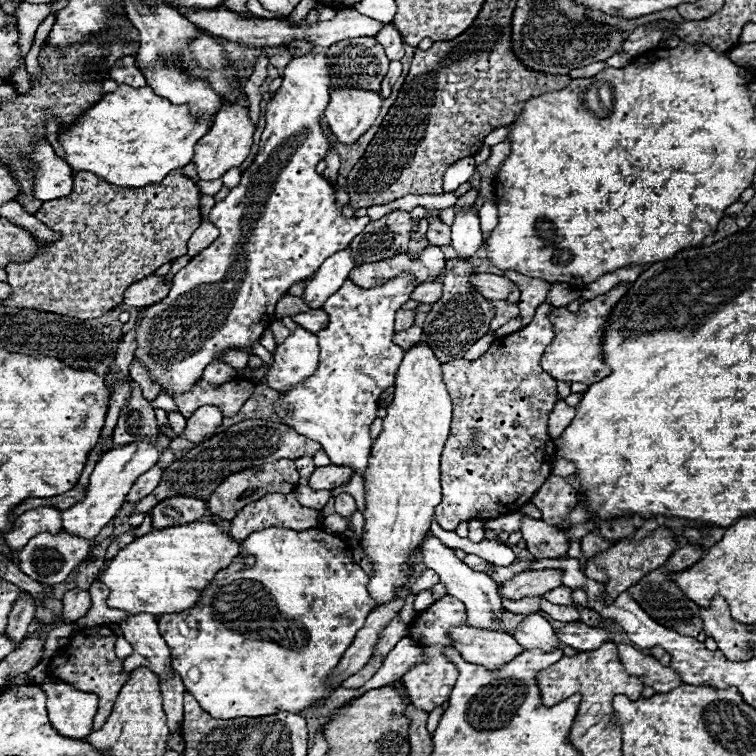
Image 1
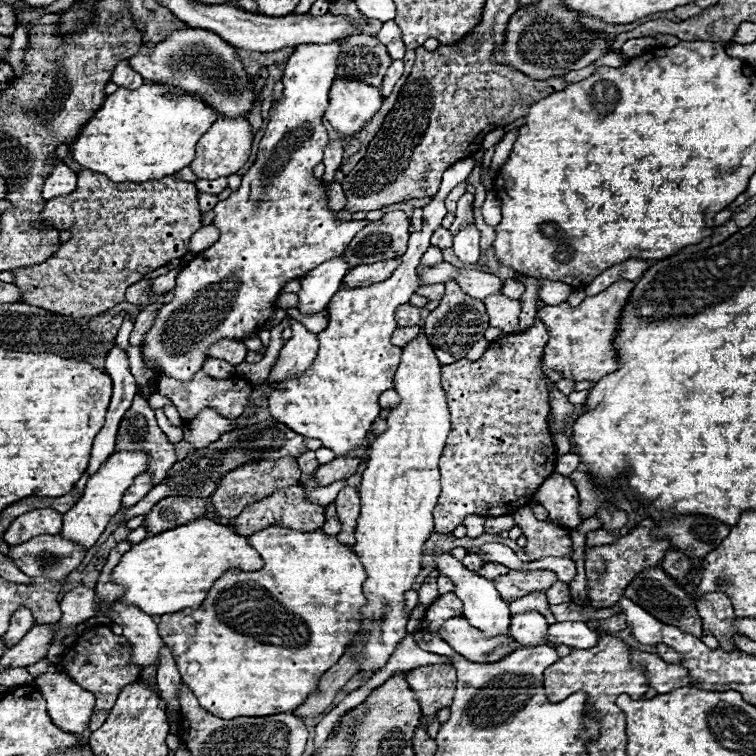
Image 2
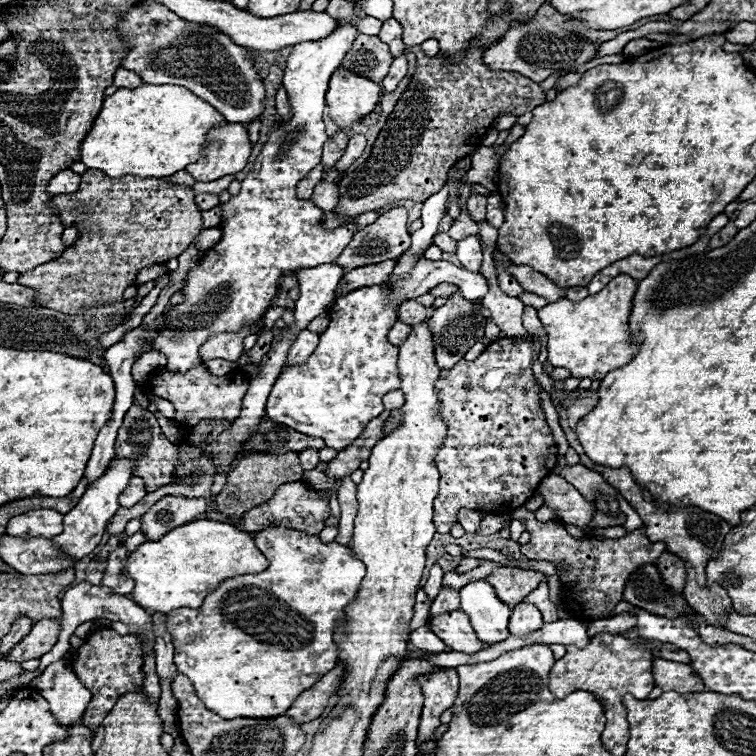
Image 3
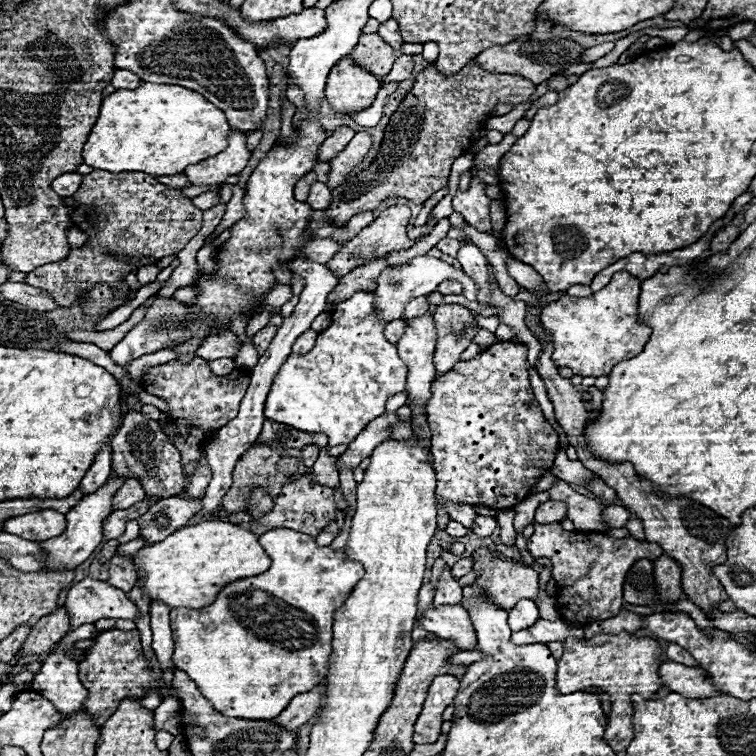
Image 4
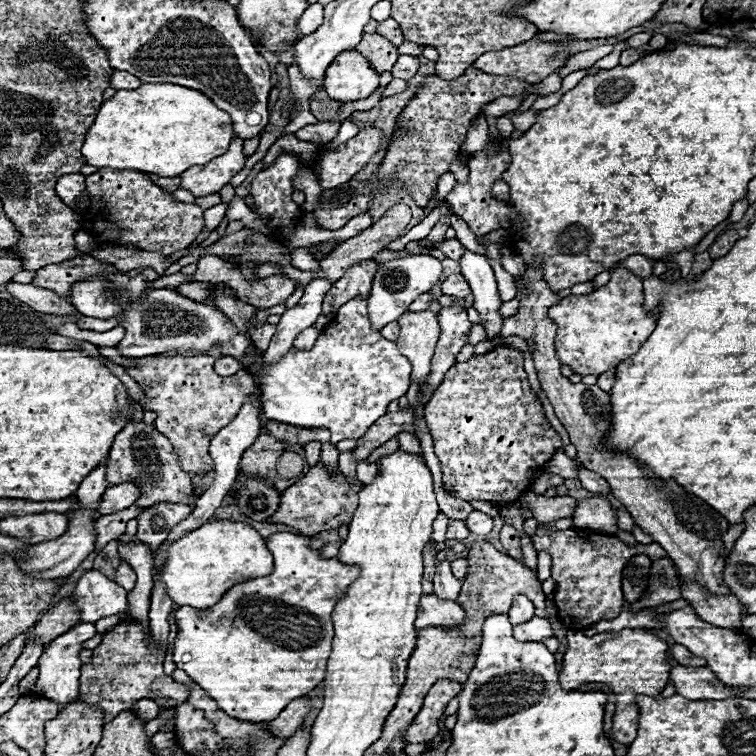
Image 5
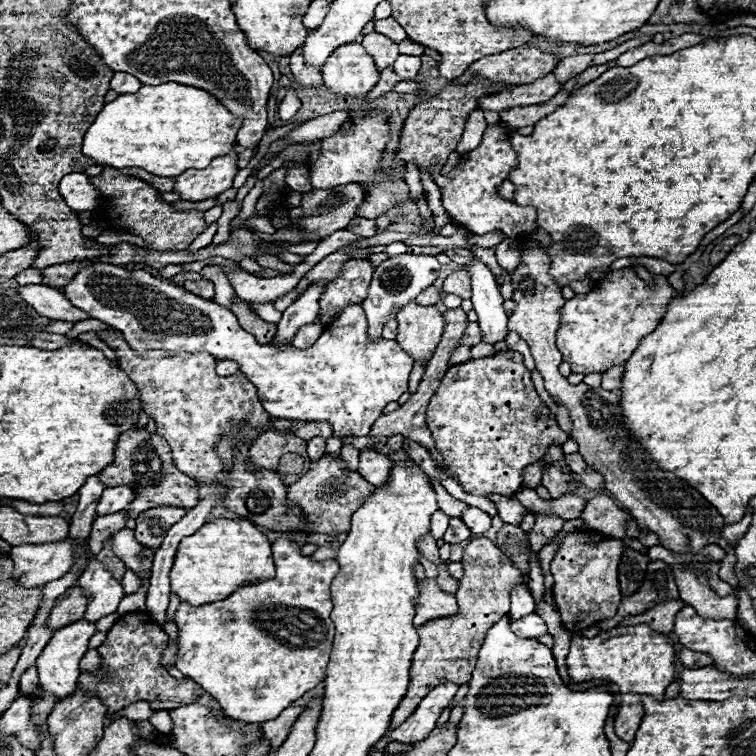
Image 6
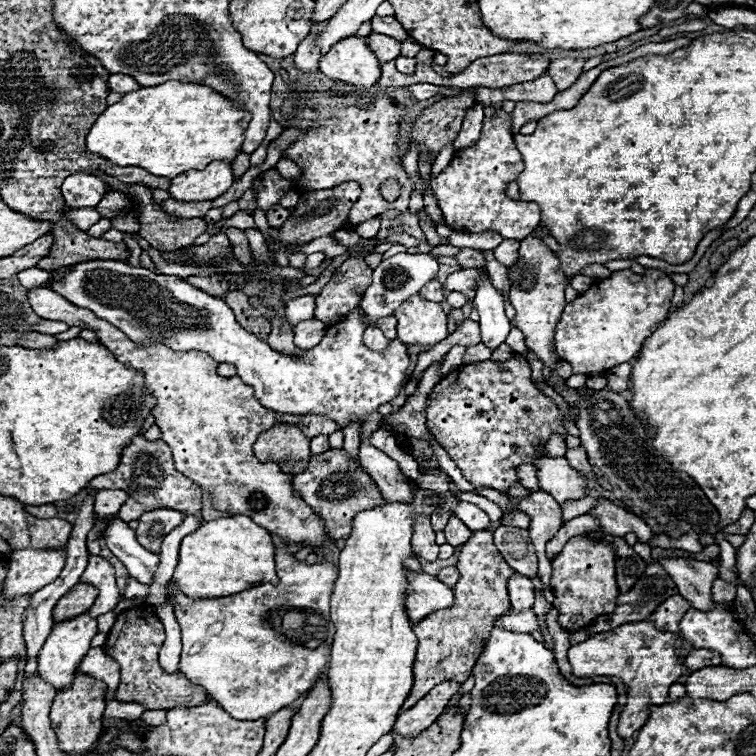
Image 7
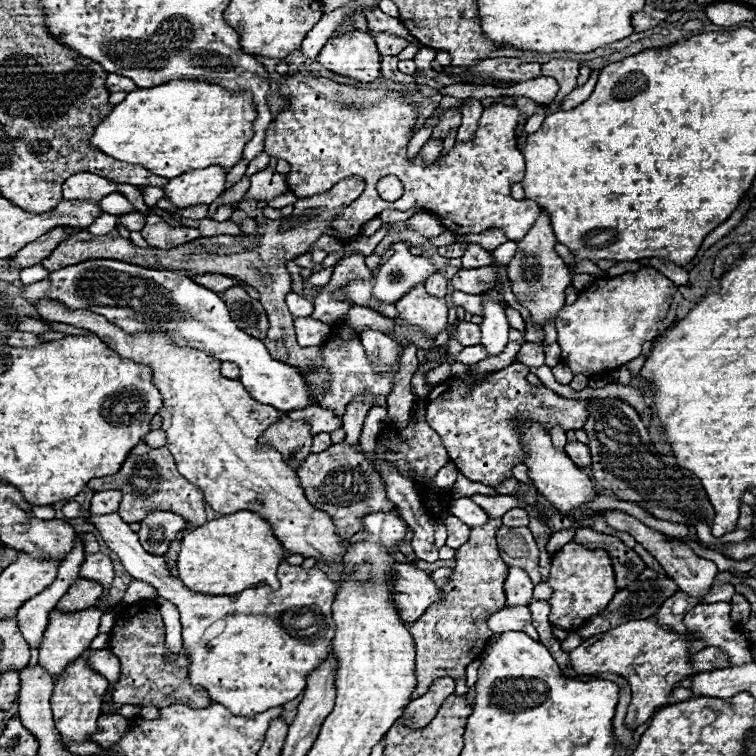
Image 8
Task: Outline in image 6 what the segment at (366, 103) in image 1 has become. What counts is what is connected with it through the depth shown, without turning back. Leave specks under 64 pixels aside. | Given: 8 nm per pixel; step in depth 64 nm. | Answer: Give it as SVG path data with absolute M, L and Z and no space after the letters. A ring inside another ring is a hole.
M354 42L338 48L322 66L324 84L338 96L364 96L380 78L380 70L364 48Z

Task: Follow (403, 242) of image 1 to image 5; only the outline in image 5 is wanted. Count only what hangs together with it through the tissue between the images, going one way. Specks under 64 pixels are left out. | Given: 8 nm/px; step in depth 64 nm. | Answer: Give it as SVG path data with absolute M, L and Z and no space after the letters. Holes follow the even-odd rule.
M396 204L396 206L392 206L376 224L372 224L370 228L366 228L362 234L358 234L358 236L354 236L354 238L350 238L350 240L346 240L346 242L342 242L342 244L338 244L338 246L328 254L328 258L324 258L324 260L320 262L320 272L318 272L318 276L328 278L328 280L334 282L334 280L342 278L344 272L346 272L346 268L350 268L352 264L358 264L358 262L362 262L362 260L372 260L376 254L380 254L382 250L386 250L390 242L402 238L404 228L406 228L408 222L410 222L410 216L412 216L410 206L406 206L406 204Z

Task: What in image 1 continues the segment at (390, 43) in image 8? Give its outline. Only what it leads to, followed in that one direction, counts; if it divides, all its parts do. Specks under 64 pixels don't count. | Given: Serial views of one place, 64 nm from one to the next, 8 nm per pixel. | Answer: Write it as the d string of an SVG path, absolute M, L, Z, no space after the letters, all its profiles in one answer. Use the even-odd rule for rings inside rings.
M340 40L326 50L330 64L330 88L362 88L380 92L380 82L390 60L378 42ZM360 44L360 46L346 46Z

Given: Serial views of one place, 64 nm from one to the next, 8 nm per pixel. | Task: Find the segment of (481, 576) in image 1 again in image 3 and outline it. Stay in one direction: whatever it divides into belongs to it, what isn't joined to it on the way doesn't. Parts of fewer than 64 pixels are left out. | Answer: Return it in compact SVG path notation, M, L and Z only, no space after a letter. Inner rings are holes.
M474 580L460 588L462 610L468 614L478 638L496 644L508 638L508 614L512 608L498 600L494 588L486 580Z

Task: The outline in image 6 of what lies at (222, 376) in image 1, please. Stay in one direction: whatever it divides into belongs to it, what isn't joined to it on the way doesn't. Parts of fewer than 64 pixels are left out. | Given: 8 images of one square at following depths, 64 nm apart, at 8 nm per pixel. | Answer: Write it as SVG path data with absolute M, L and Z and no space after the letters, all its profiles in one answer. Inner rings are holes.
M218 360L216 362L216 372L220 376L232 376L238 372L238 364L234 364L234 360Z

